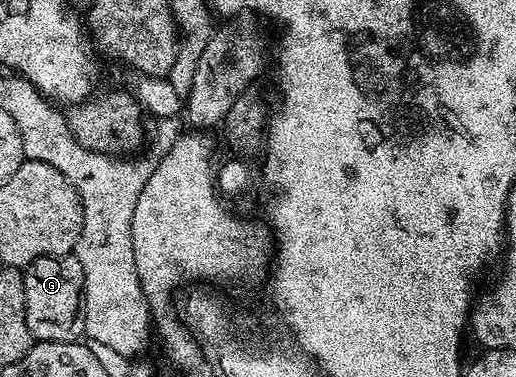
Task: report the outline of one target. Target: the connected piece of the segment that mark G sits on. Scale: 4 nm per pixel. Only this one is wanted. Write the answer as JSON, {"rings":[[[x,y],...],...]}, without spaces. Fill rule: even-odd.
{"rings":[[[70,252],[56,258],[37,258],[24,267],[25,315],[27,326],[37,342],[75,342],[84,335],[85,316],[83,299],[85,281],[83,264],[76,253]]]}

